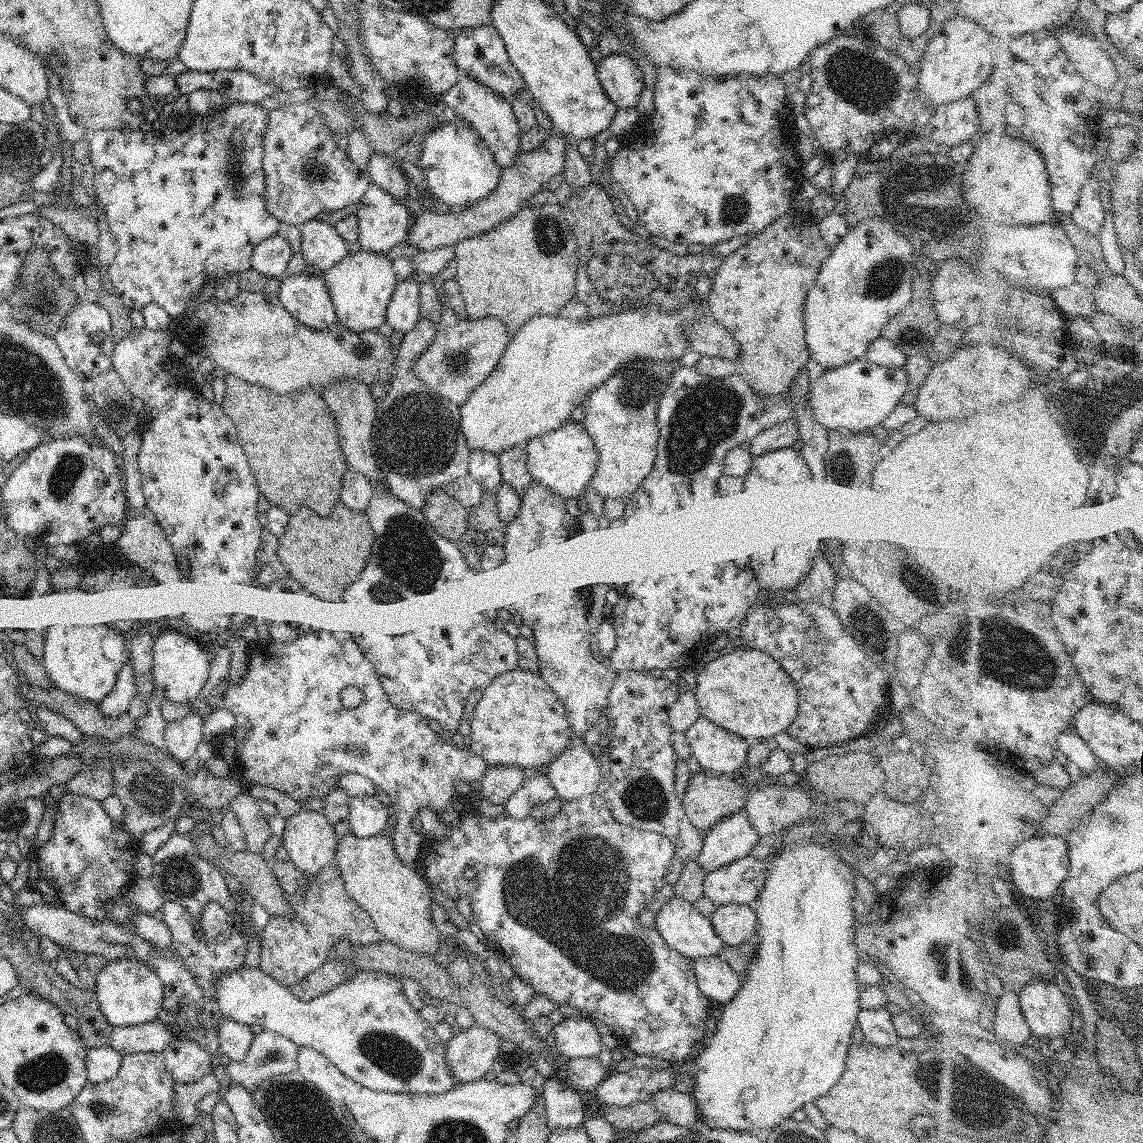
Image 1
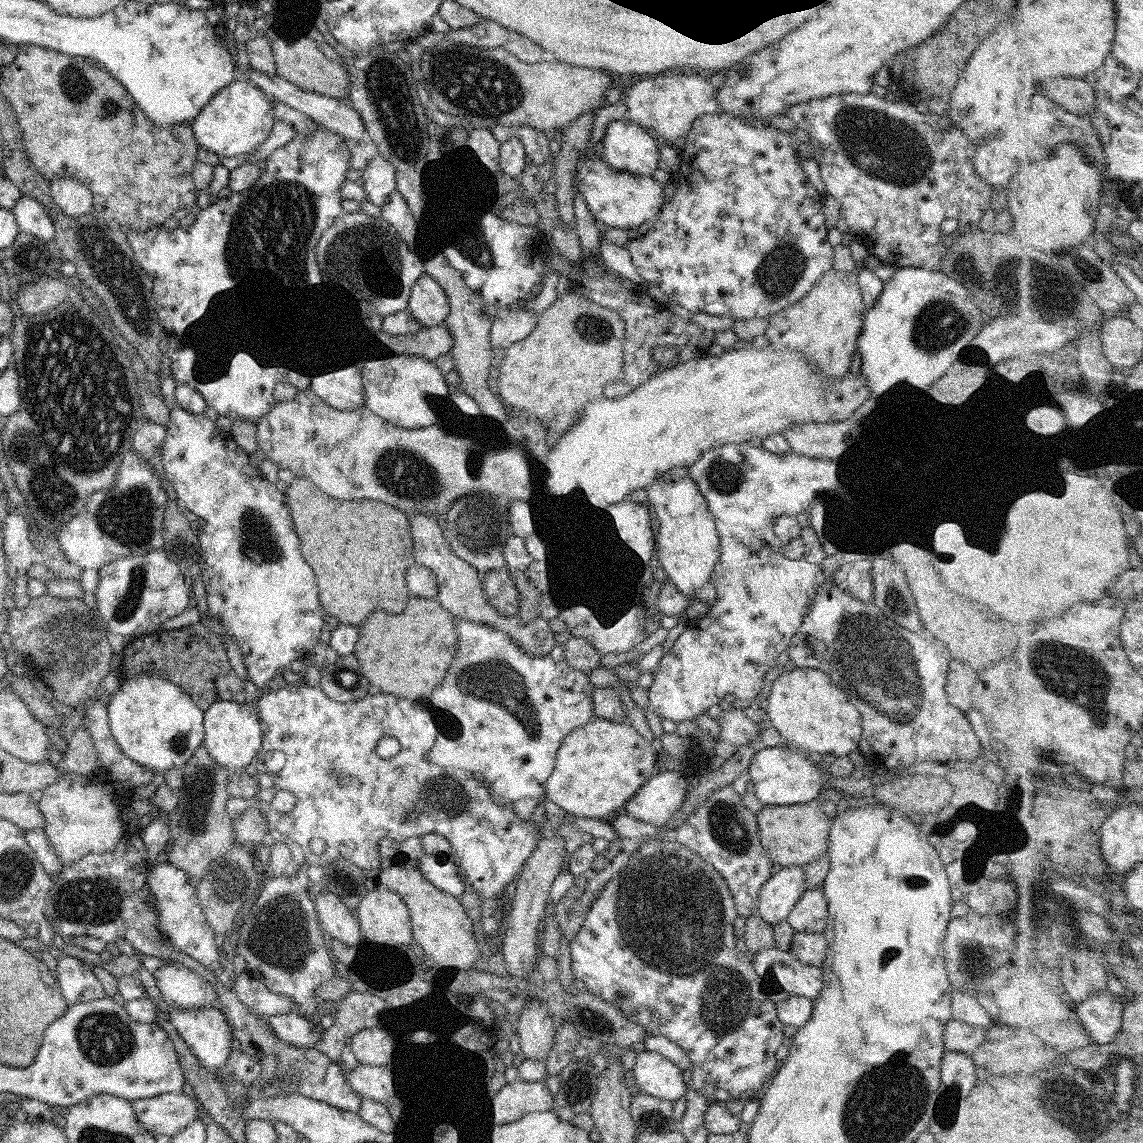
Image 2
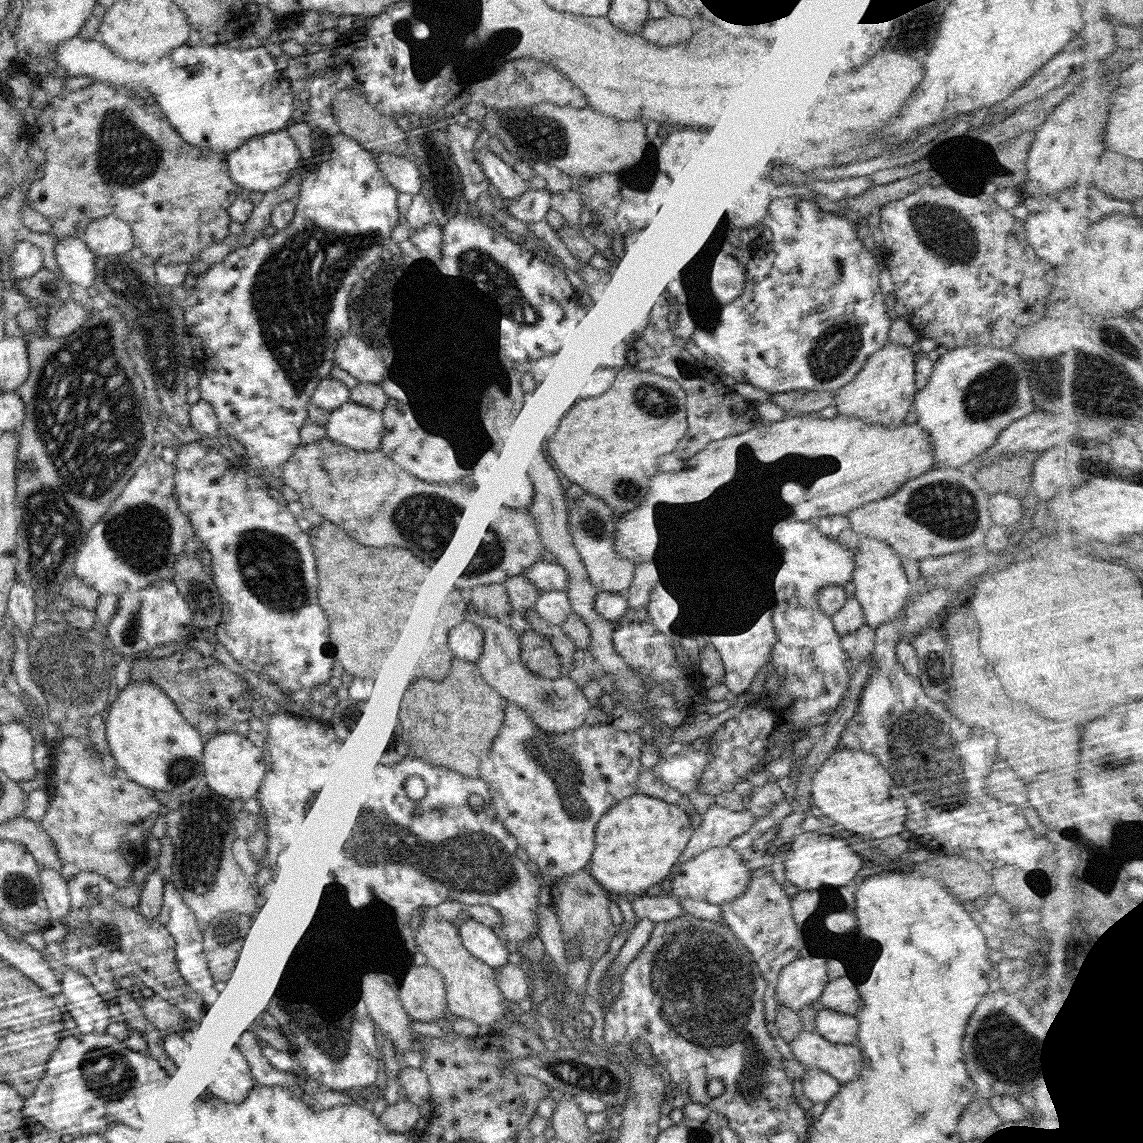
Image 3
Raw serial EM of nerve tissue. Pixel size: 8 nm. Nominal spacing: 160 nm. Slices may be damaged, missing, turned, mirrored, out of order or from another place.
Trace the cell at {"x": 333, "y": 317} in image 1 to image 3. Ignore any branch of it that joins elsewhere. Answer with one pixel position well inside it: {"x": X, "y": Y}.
{"x": 359, "y": 427}

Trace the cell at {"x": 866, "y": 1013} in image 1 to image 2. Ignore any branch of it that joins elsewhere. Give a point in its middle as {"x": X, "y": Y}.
{"x": 958, "y": 1072}

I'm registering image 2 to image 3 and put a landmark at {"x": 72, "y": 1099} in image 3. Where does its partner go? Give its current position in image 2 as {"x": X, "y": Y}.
{"x": 73, "y": 1062}

